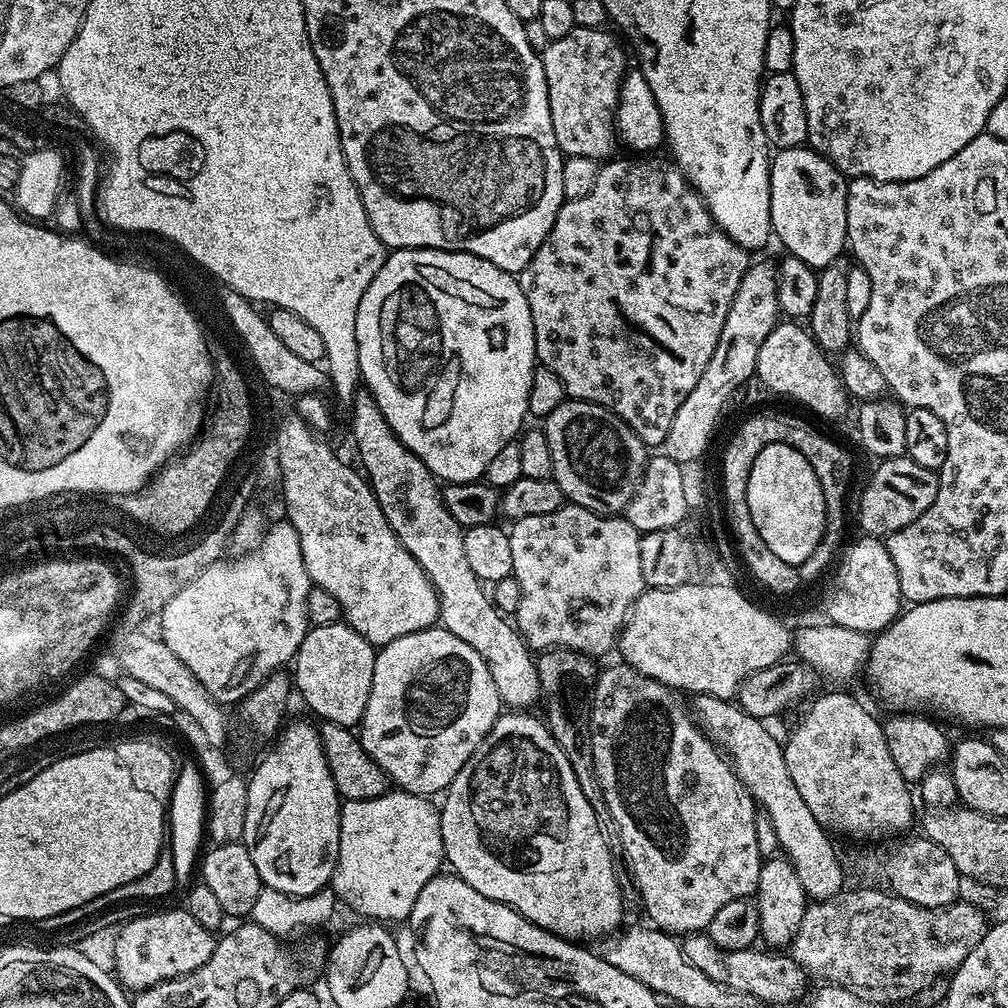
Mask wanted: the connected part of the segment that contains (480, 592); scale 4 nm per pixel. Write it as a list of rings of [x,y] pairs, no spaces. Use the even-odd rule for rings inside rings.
[[[357,391],[356,397],[352,399],[350,415],[352,415],[352,440],[356,443],[357,454],[360,455],[359,467],[366,473],[366,479],[372,486],[372,493],[378,498],[378,506],[382,506],[382,514],[386,522],[390,522],[402,546],[419,562],[426,578],[430,578],[436,597],[440,599],[439,623],[446,630],[450,630],[450,634],[462,638],[466,646],[478,650],[478,654],[490,670],[490,678],[494,678],[494,686],[500,695],[501,705],[512,710],[531,709],[533,707],[531,704],[535,705],[540,699],[536,661],[530,655],[530,649],[520,633],[509,621],[508,624],[504,621],[507,620],[505,613],[497,610],[485,585],[474,574],[474,570],[470,570],[470,562],[466,562],[466,549],[462,547],[463,531],[460,524],[454,522],[454,518],[450,518],[450,510],[446,510],[441,485],[432,475],[431,470],[394,434],[382,410],[378,410],[374,398],[368,391]]]

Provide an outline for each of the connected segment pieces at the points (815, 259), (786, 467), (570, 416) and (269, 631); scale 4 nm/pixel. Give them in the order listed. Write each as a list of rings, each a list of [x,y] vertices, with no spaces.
[[[811,146],[782,148],[770,160],[770,218],[775,239],[784,243],[787,255],[806,262],[813,270],[830,266],[841,259],[848,238],[846,202],[848,201],[848,180],[844,173],[828,161],[826,156]]]
[[[766,444],[754,458],[746,499],[755,529],[770,552],[793,566],[806,562],[823,536],[827,514],[822,486],[806,457],[785,444]]]
[[[571,398],[565,399],[558,410],[543,417],[542,430],[546,434],[546,442],[550,442],[551,479],[564,491],[565,501],[598,512],[601,516],[623,513],[641,487],[644,468],[650,457],[649,445],[643,444],[638,434],[634,434],[634,430],[630,430],[630,426],[618,419],[609,408]]]
[[[280,518],[280,521],[273,528],[271,525],[261,536],[259,547],[237,555],[235,558],[237,560],[221,558],[214,561],[212,565],[206,566],[193,581],[178,591],[178,594],[171,598],[170,602],[166,603],[165,608],[158,615],[161,632],[159,635],[164,644],[170,646],[170,650],[174,650],[174,654],[178,654],[178,658],[182,658],[182,662],[186,662],[186,666],[190,666],[190,674],[194,674],[194,678],[198,678],[198,682],[202,682],[205,690],[221,706],[239,705],[244,697],[251,694],[263,680],[267,680],[272,673],[281,671],[285,667],[283,664],[291,665],[295,661],[298,646],[302,646],[302,638],[307,634],[310,627],[308,623],[308,595],[314,587],[311,578],[308,577],[306,566],[302,562],[302,546],[298,542],[298,530],[294,530],[294,526],[288,523],[287,519]]]

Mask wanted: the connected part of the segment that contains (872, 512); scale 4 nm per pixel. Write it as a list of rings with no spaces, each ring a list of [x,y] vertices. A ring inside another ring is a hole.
[[[908,455],[895,456],[879,461],[872,477],[860,496],[860,532],[877,538],[887,537],[889,532],[897,532],[910,522],[914,522],[934,502],[940,489],[939,475],[926,466],[918,466]]]

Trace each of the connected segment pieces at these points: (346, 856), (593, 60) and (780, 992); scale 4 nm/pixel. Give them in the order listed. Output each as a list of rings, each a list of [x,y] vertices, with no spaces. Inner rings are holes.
[[[389,790],[378,798],[341,803],[340,849],[330,887],[343,907],[345,904],[353,908],[360,918],[372,922],[407,921],[414,902],[418,902],[418,894],[422,894],[422,886],[426,886],[426,882],[441,871],[440,864],[445,863],[440,814],[437,805],[432,803],[427,796],[415,796],[403,790]]]
[[[577,27],[570,30],[566,38],[549,40],[542,53],[550,98],[550,122],[554,122],[556,145],[565,157],[594,158],[604,162],[615,153],[612,151],[618,145],[616,108],[626,71],[625,45],[620,45],[608,31],[607,27]]]
[[[689,933],[683,939],[681,948],[686,962],[690,962],[695,969],[702,970],[711,982],[716,982],[731,991],[752,994],[765,1006],[792,1004],[795,1000],[805,999],[810,977],[802,966],[798,966],[792,960],[791,955],[781,954],[776,950],[762,951],[755,947],[726,951],[718,947],[705,933]]]

